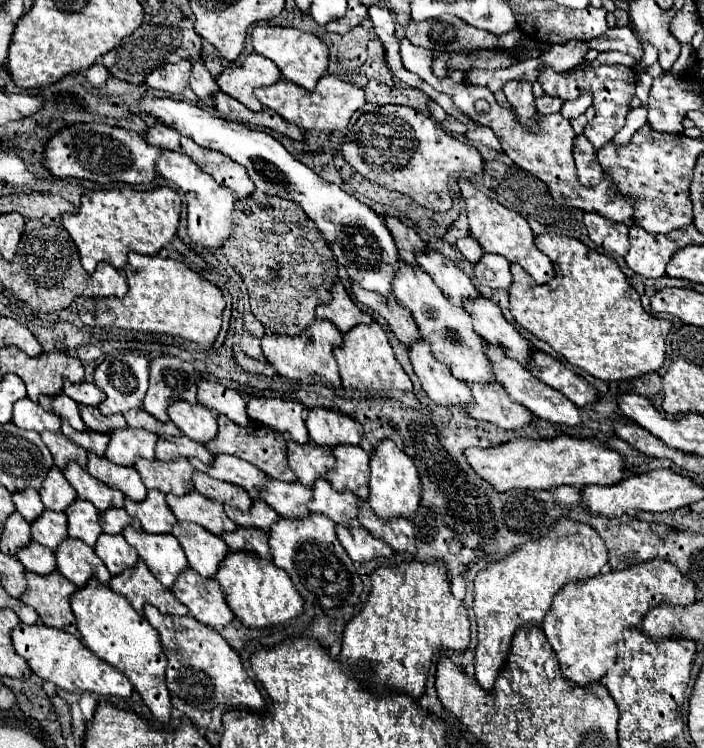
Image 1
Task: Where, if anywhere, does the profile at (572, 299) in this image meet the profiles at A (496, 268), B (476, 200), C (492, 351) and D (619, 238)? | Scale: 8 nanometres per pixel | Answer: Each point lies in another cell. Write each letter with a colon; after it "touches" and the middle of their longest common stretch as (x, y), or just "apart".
A: touches (511, 277)
B: touches (529, 273)
C: apart
D: touches (600, 250)

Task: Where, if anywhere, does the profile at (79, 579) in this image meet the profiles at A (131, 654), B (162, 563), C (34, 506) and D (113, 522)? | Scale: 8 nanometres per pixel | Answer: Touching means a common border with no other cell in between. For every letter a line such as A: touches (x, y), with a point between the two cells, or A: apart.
A: touches (97, 580)
B: apart
C: apart
D: apart

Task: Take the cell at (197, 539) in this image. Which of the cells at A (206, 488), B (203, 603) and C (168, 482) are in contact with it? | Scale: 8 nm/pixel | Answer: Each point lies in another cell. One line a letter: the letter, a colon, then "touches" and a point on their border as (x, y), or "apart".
A: apart
B: touches (199, 573)
C: apart

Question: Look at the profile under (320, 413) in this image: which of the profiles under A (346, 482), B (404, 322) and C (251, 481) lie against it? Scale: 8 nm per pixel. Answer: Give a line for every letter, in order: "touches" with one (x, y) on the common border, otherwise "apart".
A: touches (344, 443)
B: apart
C: apart

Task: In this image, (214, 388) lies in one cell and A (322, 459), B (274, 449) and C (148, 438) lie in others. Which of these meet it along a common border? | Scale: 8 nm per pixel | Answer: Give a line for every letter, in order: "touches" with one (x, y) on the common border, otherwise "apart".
A: apart
B: touches (233, 420)
C: apart

